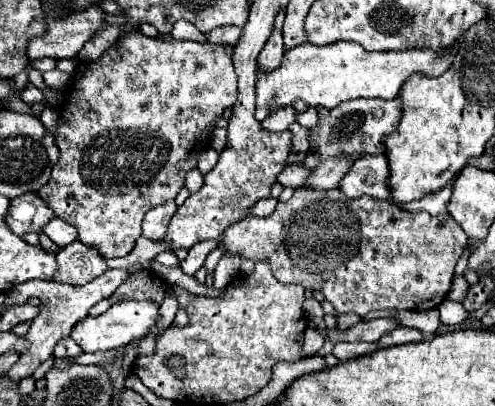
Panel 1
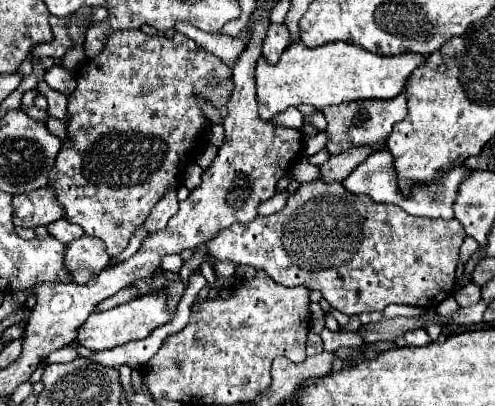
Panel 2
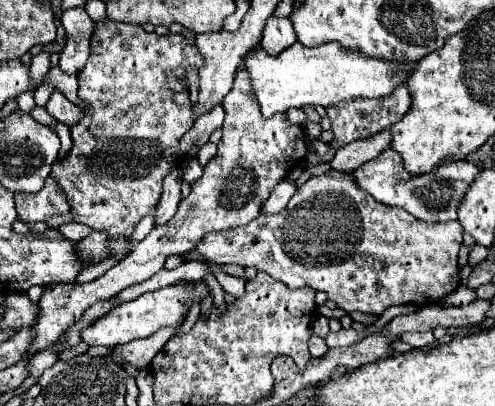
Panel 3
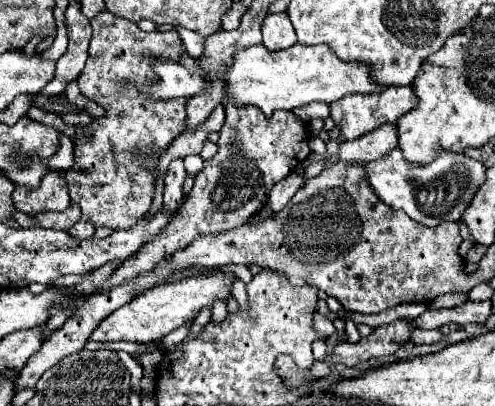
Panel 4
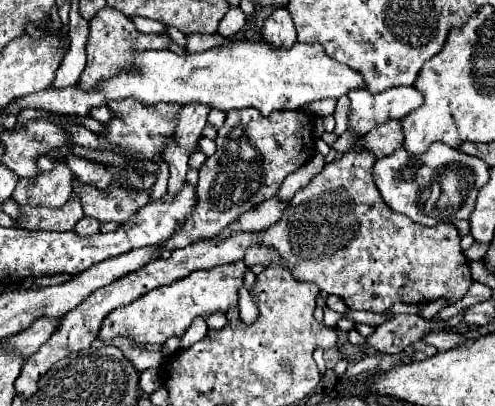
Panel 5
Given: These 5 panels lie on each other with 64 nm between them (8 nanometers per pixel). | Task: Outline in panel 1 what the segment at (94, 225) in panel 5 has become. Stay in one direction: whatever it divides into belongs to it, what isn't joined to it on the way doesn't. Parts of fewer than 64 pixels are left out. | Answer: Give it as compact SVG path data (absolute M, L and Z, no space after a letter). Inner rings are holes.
M50 220L44 228L42 234L46 234L54 244L58 244L60 248L64 248L68 242L76 240L76 228L72 228L70 224L64 224L64 220Z

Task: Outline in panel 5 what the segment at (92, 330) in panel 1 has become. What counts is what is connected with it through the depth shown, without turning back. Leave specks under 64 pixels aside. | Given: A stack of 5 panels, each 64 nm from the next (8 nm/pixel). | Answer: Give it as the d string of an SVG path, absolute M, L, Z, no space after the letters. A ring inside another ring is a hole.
M234 262L210 270L196 270L168 286L158 286L132 304L110 312L98 330L98 338L110 340L126 336L138 344L164 344L170 336L182 336L196 316L208 318L214 312L226 312L230 306L238 306L238 288L242 286L244 270L244 262Z

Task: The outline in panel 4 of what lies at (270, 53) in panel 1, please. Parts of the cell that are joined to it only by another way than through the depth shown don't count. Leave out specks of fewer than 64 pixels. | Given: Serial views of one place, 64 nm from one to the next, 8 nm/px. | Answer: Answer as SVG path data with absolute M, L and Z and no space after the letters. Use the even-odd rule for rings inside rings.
M286 12L280 14L268 14L264 24L262 24L262 36L264 36L264 46L270 52L284 50L292 44L296 44L296 32L292 28L292 22L288 20Z

